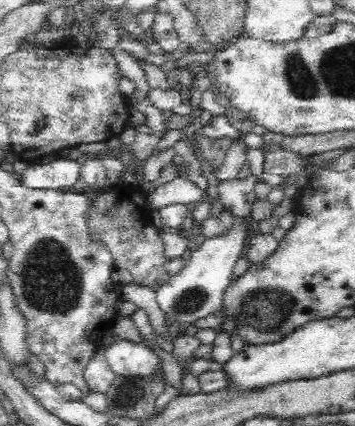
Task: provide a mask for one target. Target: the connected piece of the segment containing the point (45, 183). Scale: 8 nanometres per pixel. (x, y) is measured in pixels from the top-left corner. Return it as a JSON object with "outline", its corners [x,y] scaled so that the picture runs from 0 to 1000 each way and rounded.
{"outline":[[[175,369],[132,385],[82,387],[54,415],[54,425],[82,444],[158,444],[223,439],[231,385],[217,376]]]}

